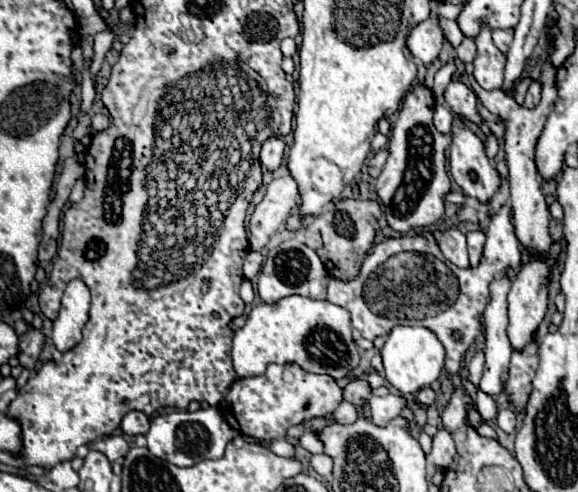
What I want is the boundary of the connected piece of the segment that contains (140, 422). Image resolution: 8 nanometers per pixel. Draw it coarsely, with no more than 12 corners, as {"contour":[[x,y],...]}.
{"contour":[[142,411],[124,415],[120,427],[126,435],[140,435],[150,429]]}

